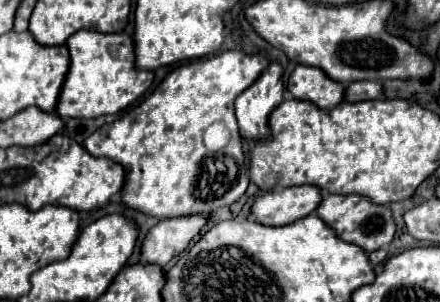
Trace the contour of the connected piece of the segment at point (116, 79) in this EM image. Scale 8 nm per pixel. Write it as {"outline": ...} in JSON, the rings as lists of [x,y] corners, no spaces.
{"outline":[[[85,29],[73,33],[65,45],[69,49],[71,63],[55,109],[61,119],[95,119],[101,115],[115,115],[137,101],[153,83],[151,71],[135,69],[133,41],[125,33],[105,35]]]}

